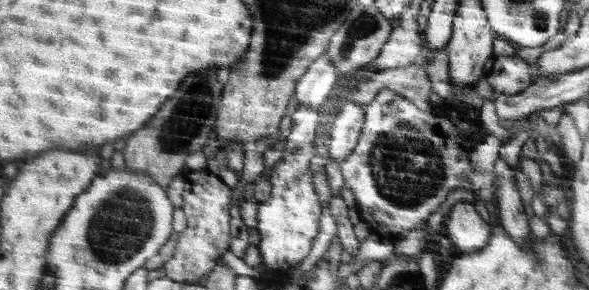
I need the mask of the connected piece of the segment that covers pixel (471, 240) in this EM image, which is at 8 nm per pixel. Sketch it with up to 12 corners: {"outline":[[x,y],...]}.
{"outline":[[468,201],[445,221],[446,240],[462,252],[485,248],[490,226]]}

